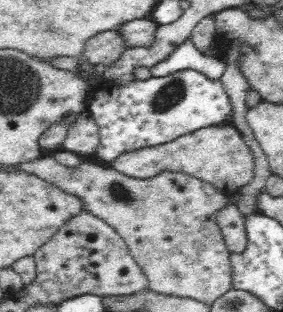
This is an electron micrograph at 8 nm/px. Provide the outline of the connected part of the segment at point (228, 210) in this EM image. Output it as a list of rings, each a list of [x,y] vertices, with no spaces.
[[[228,203],[216,213],[216,223],[231,253],[244,251],[247,243],[246,217],[238,211],[235,204]]]

